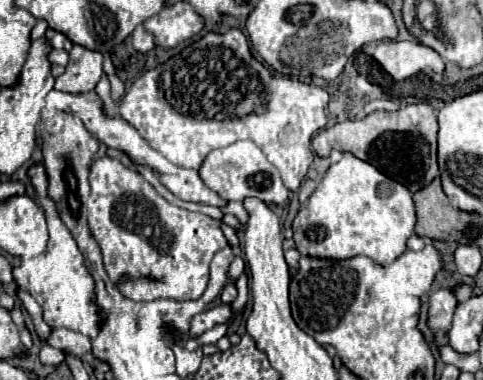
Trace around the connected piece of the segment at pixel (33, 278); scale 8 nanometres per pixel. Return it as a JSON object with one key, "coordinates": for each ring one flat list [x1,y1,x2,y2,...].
{"coordinates":[[33,164,27,170,29,182,35,188,35,198,39,206,45,210,47,226,49,226,49,244,47,250,35,258,21,260,21,266,29,274,29,294,37,300,37,304,43,308,43,320,51,328,69,328,75,332,89,332,89,338,99,334,101,324,105,324,107,314,97,308,95,296,93,296,93,276,89,276,89,270,85,268,85,258,81,256,81,250,77,248,77,242,73,240,71,232,65,228,57,204,47,194,47,174,43,164]]}

